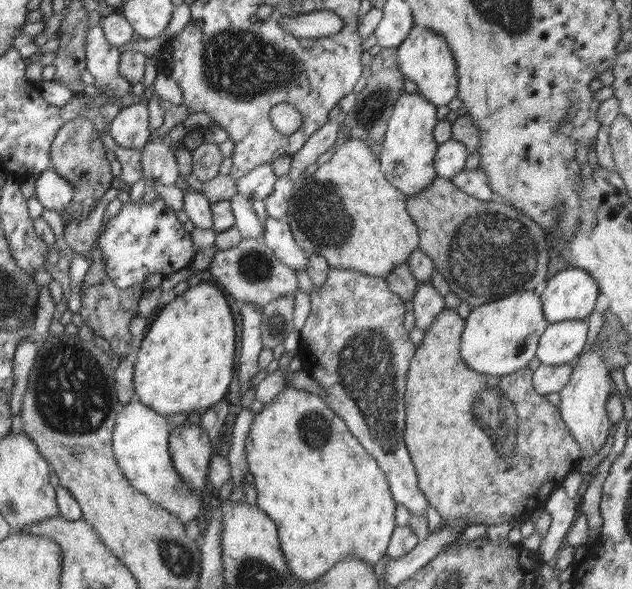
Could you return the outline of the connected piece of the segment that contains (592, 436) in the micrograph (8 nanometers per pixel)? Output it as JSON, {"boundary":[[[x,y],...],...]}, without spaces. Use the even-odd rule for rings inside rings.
{"boundary":[[[598,337],[591,345],[589,353],[577,357],[573,364],[570,381],[561,392],[559,405],[562,420],[571,431],[573,439],[581,447],[581,460],[596,455],[605,446],[612,424],[607,418],[606,404],[615,387],[610,369],[606,368],[605,353],[600,348]]]}

